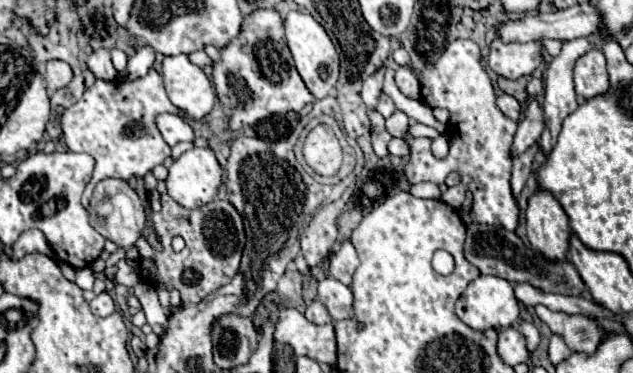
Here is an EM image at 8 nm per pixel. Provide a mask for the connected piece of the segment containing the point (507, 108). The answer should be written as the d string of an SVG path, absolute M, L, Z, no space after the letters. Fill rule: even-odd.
M500 95L500 97L496 99L496 105L498 105L498 109L500 109L506 117L510 117L512 121L518 121L518 119L520 119L522 107L520 107L520 103L518 103L514 97L510 97L510 95Z

